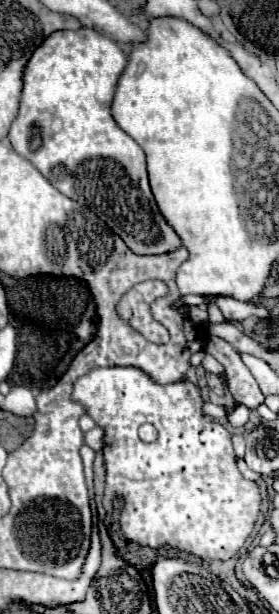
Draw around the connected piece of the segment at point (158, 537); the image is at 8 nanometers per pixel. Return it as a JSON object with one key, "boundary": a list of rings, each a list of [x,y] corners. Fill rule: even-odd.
{"boundary":[[[95,368],[75,382],[73,400],[87,406],[87,414],[105,430],[103,508],[109,512],[113,510],[113,500],[123,498],[125,506],[121,510],[119,524],[129,540],[149,548],[169,544],[171,548],[189,552],[197,558],[229,560],[237,556],[257,522],[261,492],[255,482],[245,480],[237,470],[231,432],[221,422],[209,422],[201,412],[203,398],[199,386],[191,382],[173,382],[161,386],[137,368]],[[145,422],[151,422],[157,428],[157,442],[141,442],[137,430]]]}

